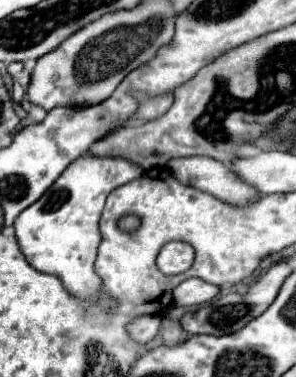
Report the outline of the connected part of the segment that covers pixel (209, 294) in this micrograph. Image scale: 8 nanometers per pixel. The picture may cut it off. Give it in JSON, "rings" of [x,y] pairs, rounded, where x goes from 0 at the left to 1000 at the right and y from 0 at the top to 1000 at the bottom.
{"rings":[[[669,737],[622,743],[601,764],[588,764],[588,806],[595,812],[669,812],[709,801],[743,775],[736,759],[703,753]]]}

